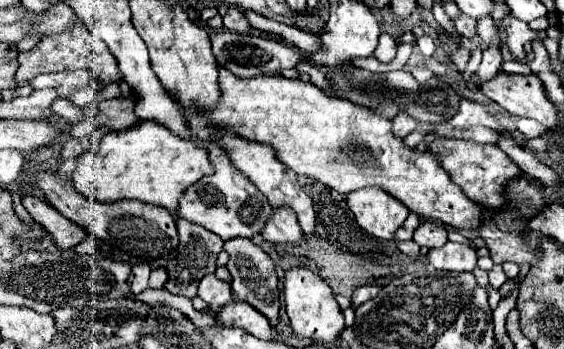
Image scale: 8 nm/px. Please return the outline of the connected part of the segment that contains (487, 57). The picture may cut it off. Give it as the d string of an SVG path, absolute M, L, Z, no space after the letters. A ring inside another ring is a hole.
M485 49L479 69L471 75L471 83L481 83L481 81L487 81L489 77L495 77L501 63L503 63L503 55L499 49Z

